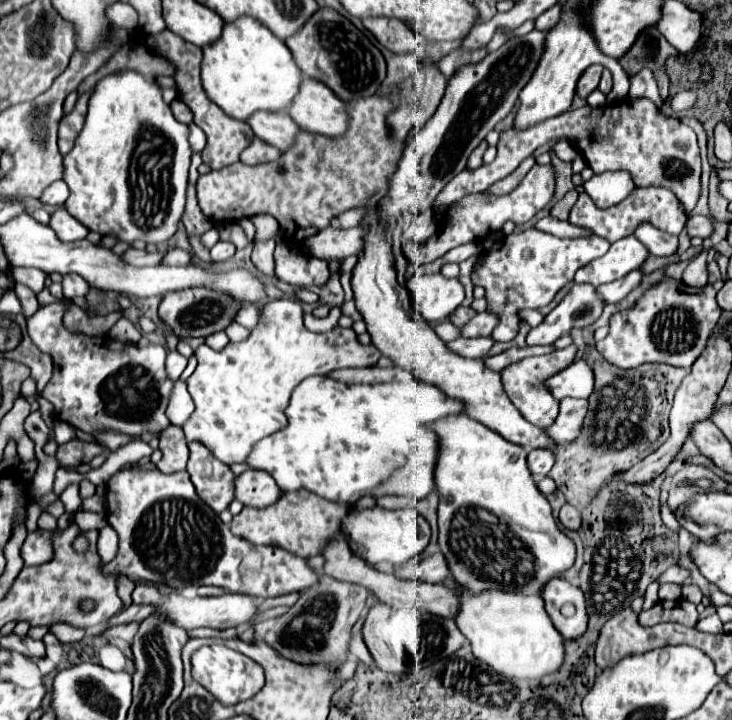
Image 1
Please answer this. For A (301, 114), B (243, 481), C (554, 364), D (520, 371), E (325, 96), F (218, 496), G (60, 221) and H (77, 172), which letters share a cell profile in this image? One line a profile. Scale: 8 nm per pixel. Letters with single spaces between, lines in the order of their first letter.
A E
B
C D
F
G
H

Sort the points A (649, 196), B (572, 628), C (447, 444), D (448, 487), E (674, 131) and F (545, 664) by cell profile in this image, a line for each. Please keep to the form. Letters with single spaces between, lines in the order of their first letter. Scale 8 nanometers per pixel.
A
B
C D
E
F

